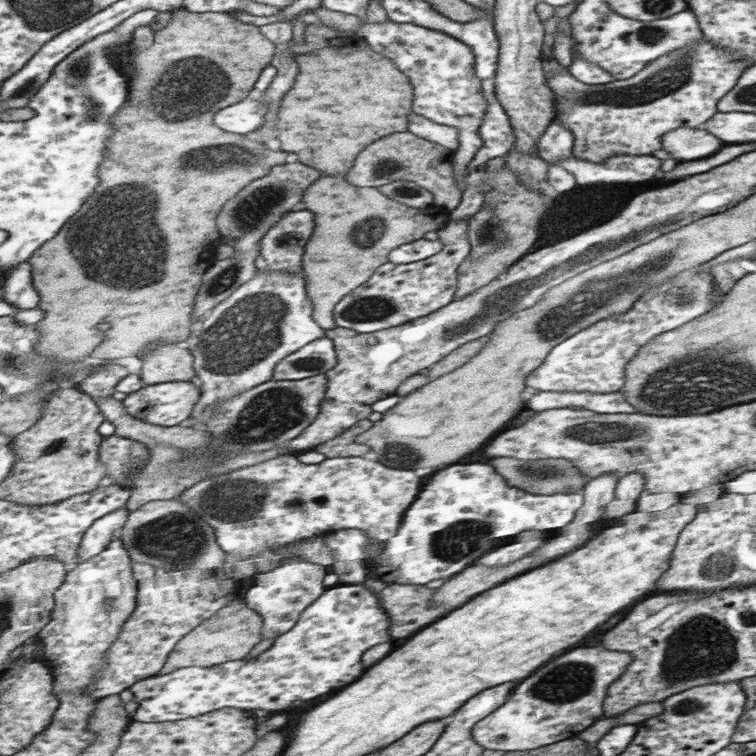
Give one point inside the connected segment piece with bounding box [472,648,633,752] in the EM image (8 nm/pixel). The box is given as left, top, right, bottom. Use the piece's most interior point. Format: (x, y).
(534, 717)

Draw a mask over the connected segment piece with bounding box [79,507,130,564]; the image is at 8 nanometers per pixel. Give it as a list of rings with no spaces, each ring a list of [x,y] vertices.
[[[127,507],[120,508],[94,523],[80,546],[80,564],[98,556],[114,542],[128,520],[128,513]]]

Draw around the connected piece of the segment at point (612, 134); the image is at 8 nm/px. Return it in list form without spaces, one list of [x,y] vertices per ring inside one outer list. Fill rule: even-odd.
[[[709,39],[677,48],[637,72],[632,78],[614,80],[608,86],[579,81],[553,57],[544,60],[545,76],[553,90],[556,118],[538,140],[549,164],[571,155],[604,163],[613,156],[652,154],[662,148],[660,136],[676,128],[696,128],[708,122],[719,109],[717,104],[740,80],[746,60],[730,54]]]

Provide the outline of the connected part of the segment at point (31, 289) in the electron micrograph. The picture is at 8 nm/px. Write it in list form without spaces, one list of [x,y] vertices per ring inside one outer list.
[[[21,264],[16,272],[9,275],[5,283],[6,300],[16,304],[20,310],[33,310],[40,306],[40,294],[32,280],[32,264]]]

